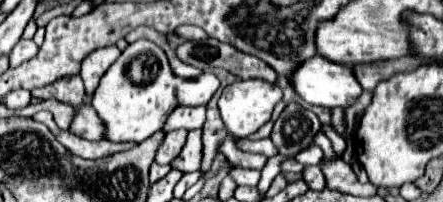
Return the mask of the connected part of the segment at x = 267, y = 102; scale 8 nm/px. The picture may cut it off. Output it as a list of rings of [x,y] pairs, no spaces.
[[[237,80],[229,84],[219,98],[219,110],[227,126],[227,132],[235,134],[237,138],[247,138],[249,134],[257,132],[263,124],[271,120],[271,112],[281,98],[281,88],[277,84],[269,84],[263,80]]]

